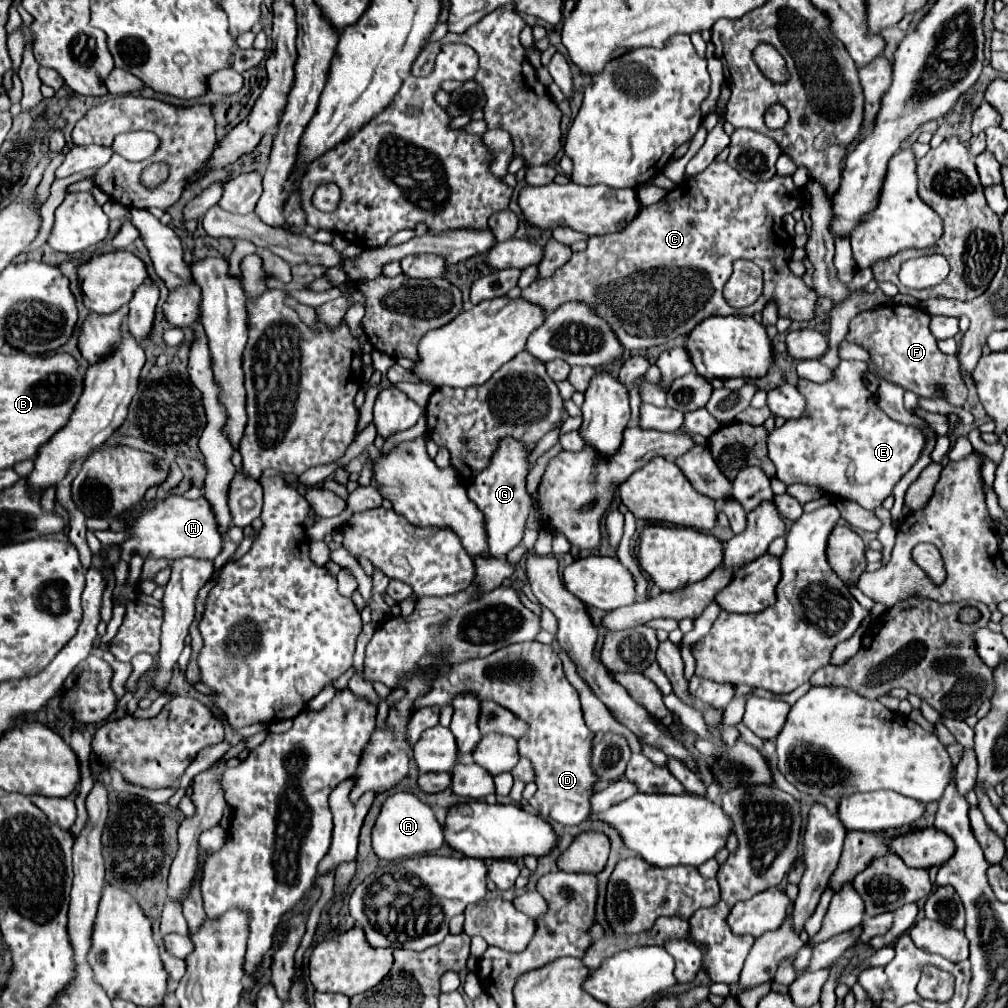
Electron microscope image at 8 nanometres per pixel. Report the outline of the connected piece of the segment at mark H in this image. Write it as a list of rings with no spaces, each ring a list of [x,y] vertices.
[[[171,496],[171,500],[159,500],[151,512],[143,512],[143,516],[127,528],[133,536],[123,542],[123,560],[131,560],[135,554],[143,558],[167,558],[175,560],[181,556],[215,560],[223,550],[223,536],[219,532],[219,524],[211,510],[211,504],[205,496],[197,500],[187,500],[183,496]]]

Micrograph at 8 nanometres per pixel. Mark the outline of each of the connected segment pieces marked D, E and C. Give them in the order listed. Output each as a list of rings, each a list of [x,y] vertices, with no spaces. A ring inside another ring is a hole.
[[[535,640],[522,642],[501,648],[487,658],[459,662],[441,672],[431,682],[429,692],[413,702],[411,710],[415,712],[423,706],[445,706],[457,696],[457,692],[473,694],[479,700],[495,700],[529,724],[529,732],[519,740],[519,754],[527,756],[537,772],[537,794],[529,804],[541,818],[565,826],[575,826],[589,818],[591,786],[597,782],[595,772],[591,772],[593,732],[585,726],[579,694],[567,682],[562,661],[551,646]],[[519,662],[521,668],[509,670]]]
[[[841,360],[839,366],[833,370],[833,378],[817,384],[799,378],[797,390],[807,400],[805,416],[797,420],[787,420],[781,428],[775,428],[769,438],[769,458],[777,468],[777,478],[791,486],[795,482],[817,486],[825,490],[827,494],[833,494],[837,498],[855,500],[867,510],[875,510],[881,506],[881,502],[893,492],[893,486],[901,480],[905,472],[911,470],[911,466],[919,460],[923,448],[925,448],[925,434],[915,426],[905,426],[895,420],[891,420],[879,406],[875,394],[867,390],[863,384],[863,372],[867,370],[865,362],[849,362]]]
[[[711,162],[701,174],[667,192],[663,200],[643,208],[621,232],[589,238],[587,250],[575,252],[571,260],[551,278],[533,282],[521,292],[521,298],[537,304],[545,314],[553,312],[565,302],[583,302],[611,326],[617,340],[627,350],[647,350],[673,338],[687,336],[691,328],[711,316],[729,316],[739,312],[753,316],[755,312],[763,310],[769,298],[777,300],[779,316],[803,322],[813,318],[817,296],[803,284],[801,278],[789,272],[787,264],[793,242],[783,230],[783,216],[799,206],[803,206],[803,194],[795,188],[789,176],[775,176],[767,182],[749,182],[727,166],[727,162]],[[737,258],[753,260],[763,270],[763,294],[755,304],[745,306],[743,310],[725,304],[721,294],[723,284],[731,276],[733,260]]]

